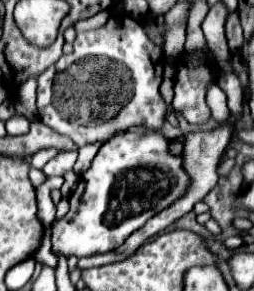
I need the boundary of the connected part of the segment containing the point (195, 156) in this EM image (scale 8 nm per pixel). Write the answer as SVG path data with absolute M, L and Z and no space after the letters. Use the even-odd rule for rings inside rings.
M221 125L219 129L215 131L197 131L197 133L191 133L185 137L185 149L183 149L183 169L187 171L189 175L189 187L185 191L185 195L181 199L177 199L173 205L169 205L167 209L159 211L159 215L151 217L139 231L131 233L129 239L115 251L109 251L109 253L103 253L103 255L95 255L95 257L87 257L87 259L79 259L79 269L91 269L91 267L99 267L99 265L109 265L109 263L115 263L115 261L123 261L127 257L133 255L133 251L137 251L147 239L151 239L153 235L157 235L159 231L163 231L165 227L173 225L179 217L183 217L185 213L189 213L193 209L193 205L197 201L201 201L219 181L217 177L217 165L221 161L221 155L223 151L227 149L229 141L231 141L231 135L233 135L233 129L231 125Z

